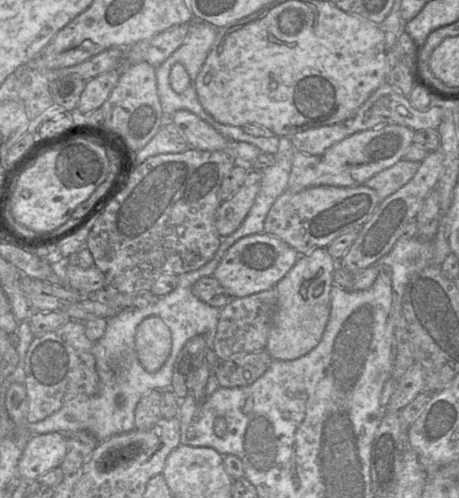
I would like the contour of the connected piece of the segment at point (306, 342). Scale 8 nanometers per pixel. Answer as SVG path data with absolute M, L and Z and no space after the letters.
M327 248L314 249L300 256L291 270L276 284L276 313L265 348L273 360L295 360L319 344L330 316L330 291L336 262Z

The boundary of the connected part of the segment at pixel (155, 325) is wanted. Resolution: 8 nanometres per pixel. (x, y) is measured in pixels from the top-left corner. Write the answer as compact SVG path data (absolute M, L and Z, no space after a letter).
M160 317L145 318L136 328L135 347L142 367L147 372L157 372L172 349L170 329Z

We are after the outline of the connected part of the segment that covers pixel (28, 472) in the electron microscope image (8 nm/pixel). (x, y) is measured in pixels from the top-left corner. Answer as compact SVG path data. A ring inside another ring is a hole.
M60 432L33 435L27 441L17 464L19 479L34 480L60 467L67 453L67 437Z

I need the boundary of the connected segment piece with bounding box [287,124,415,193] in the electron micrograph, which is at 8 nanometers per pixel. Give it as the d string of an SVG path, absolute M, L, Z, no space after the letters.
M386 124L356 132L332 145L320 155L306 155L295 148L287 190L297 193L323 185L338 187L362 185L377 173L403 159L413 143L414 134L415 131L407 126Z

